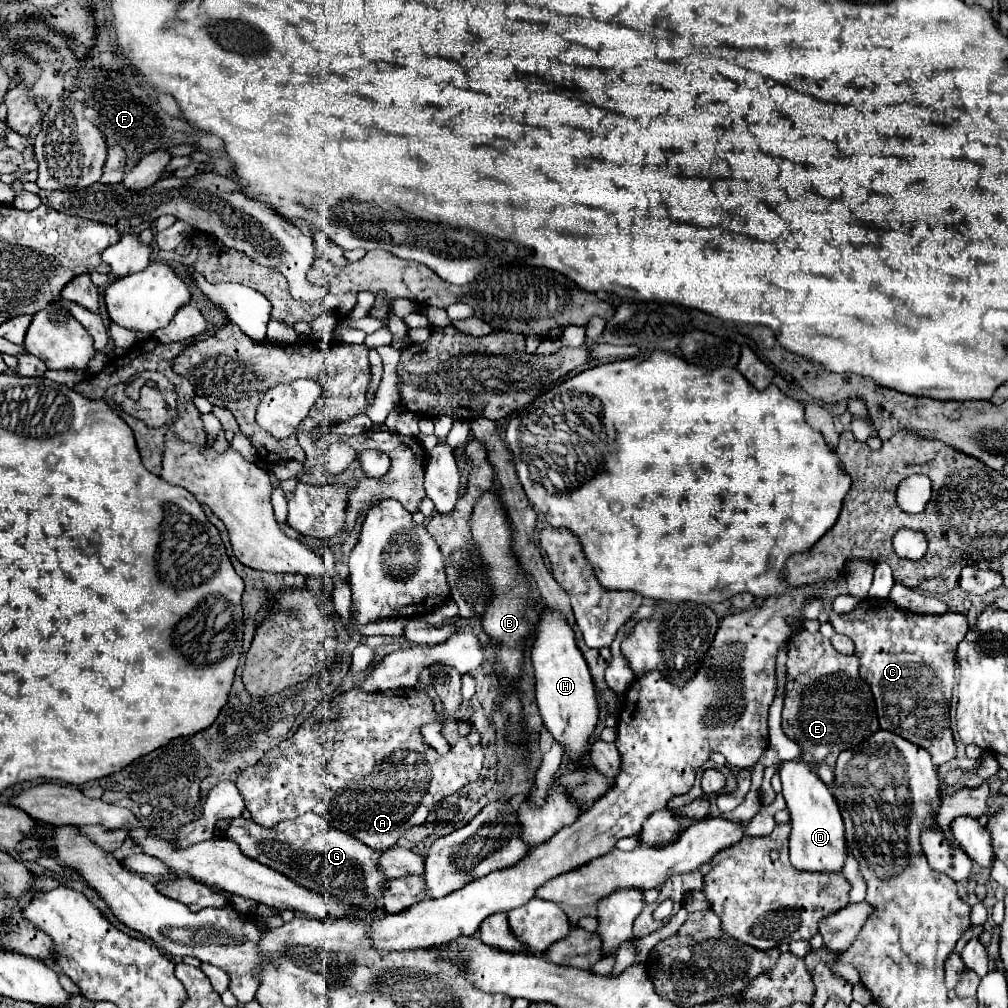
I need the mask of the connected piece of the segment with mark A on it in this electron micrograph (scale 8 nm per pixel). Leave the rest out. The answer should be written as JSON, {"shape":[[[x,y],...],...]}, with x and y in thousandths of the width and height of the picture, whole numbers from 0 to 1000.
{"shape":[[[405,683],[383,688],[355,688],[355,685],[349,685],[335,688],[335,692],[339,692],[339,704],[343,704],[343,712],[339,712],[335,720],[327,720],[325,716],[315,720],[315,724],[312,724],[312,720],[298,720],[292,730],[276,738],[272,760],[268,760],[264,768],[254,768],[254,764],[248,762],[236,770],[234,776],[244,790],[244,802],[248,804],[250,813],[258,819],[270,821],[282,812],[313,806],[335,823],[351,827],[363,839],[379,845],[391,839],[405,821],[421,817],[435,796],[474,774],[480,746],[476,730],[468,718],[450,714],[442,718],[440,728],[448,738],[448,744],[442,750],[433,748],[419,736],[419,730],[415,728],[419,716],[433,712],[431,698],[421,685]]]}

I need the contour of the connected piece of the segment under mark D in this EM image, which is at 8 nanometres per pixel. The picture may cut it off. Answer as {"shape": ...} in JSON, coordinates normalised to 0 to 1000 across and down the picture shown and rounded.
{"shape":[[[794,754],[776,758],[774,762],[776,788],[784,806],[784,857],[800,865],[835,865],[841,851],[841,837],[837,829],[837,815],[831,798],[821,780],[812,768]]]}

